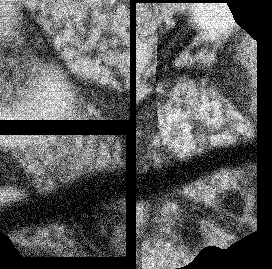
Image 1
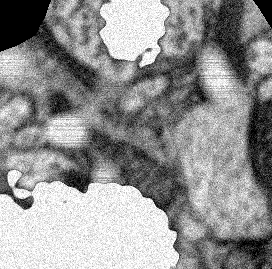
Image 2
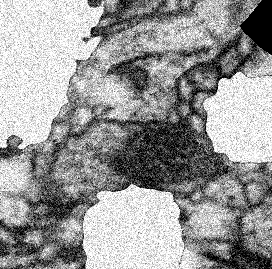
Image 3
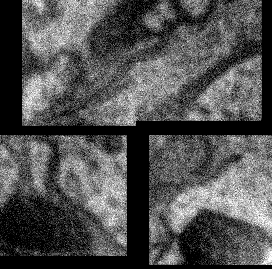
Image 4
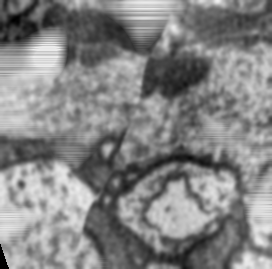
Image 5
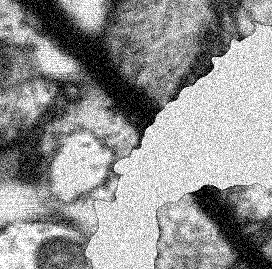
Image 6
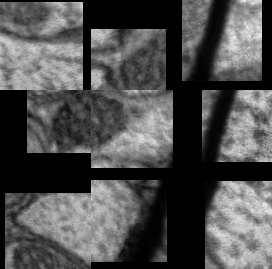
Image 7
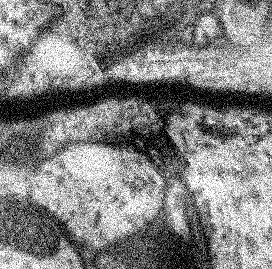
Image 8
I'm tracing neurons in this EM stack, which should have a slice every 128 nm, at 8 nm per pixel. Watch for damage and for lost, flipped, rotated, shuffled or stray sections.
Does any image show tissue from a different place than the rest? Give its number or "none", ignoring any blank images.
3

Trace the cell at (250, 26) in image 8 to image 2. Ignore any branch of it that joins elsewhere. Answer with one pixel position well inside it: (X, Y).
(13, 112)

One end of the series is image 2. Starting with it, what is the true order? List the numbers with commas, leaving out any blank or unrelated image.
2, 7, 4, 8, 1, 6, 5

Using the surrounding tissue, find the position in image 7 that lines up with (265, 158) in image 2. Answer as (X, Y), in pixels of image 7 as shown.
(57, 260)

